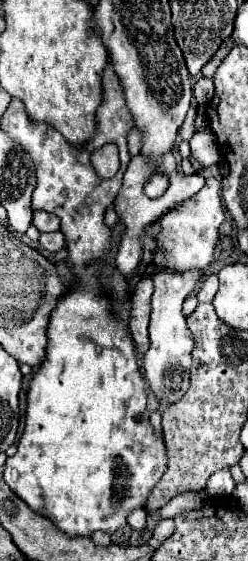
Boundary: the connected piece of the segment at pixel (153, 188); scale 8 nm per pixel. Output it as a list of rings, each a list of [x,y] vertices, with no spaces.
[[[156,173],[150,177],[150,181],[146,183],[144,187],[144,193],[150,197],[150,199],[156,199],[160,195],[164,195],[164,191],[168,189],[168,177],[164,173]]]

